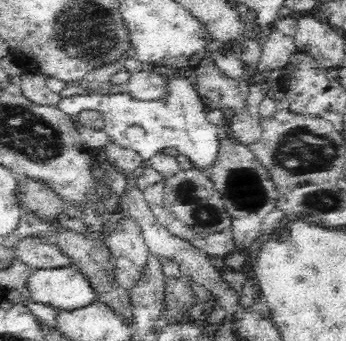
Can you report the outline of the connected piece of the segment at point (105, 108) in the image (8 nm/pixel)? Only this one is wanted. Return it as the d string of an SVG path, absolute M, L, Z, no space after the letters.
M176 70L165 76L163 93L159 97L152 97L152 100L136 101L126 94L105 94L104 91L73 90L62 95L58 108L66 115L78 115L82 110L98 110L105 120L105 132L110 135L112 142L117 145L129 148L138 153L142 161L148 160L153 154L164 148L175 147L180 154L186 155L192 163L198 167L213 164L218 154L217 147L217 126L210 124L204 115L205 102L197 91L193 76L186 76L184 72Z

